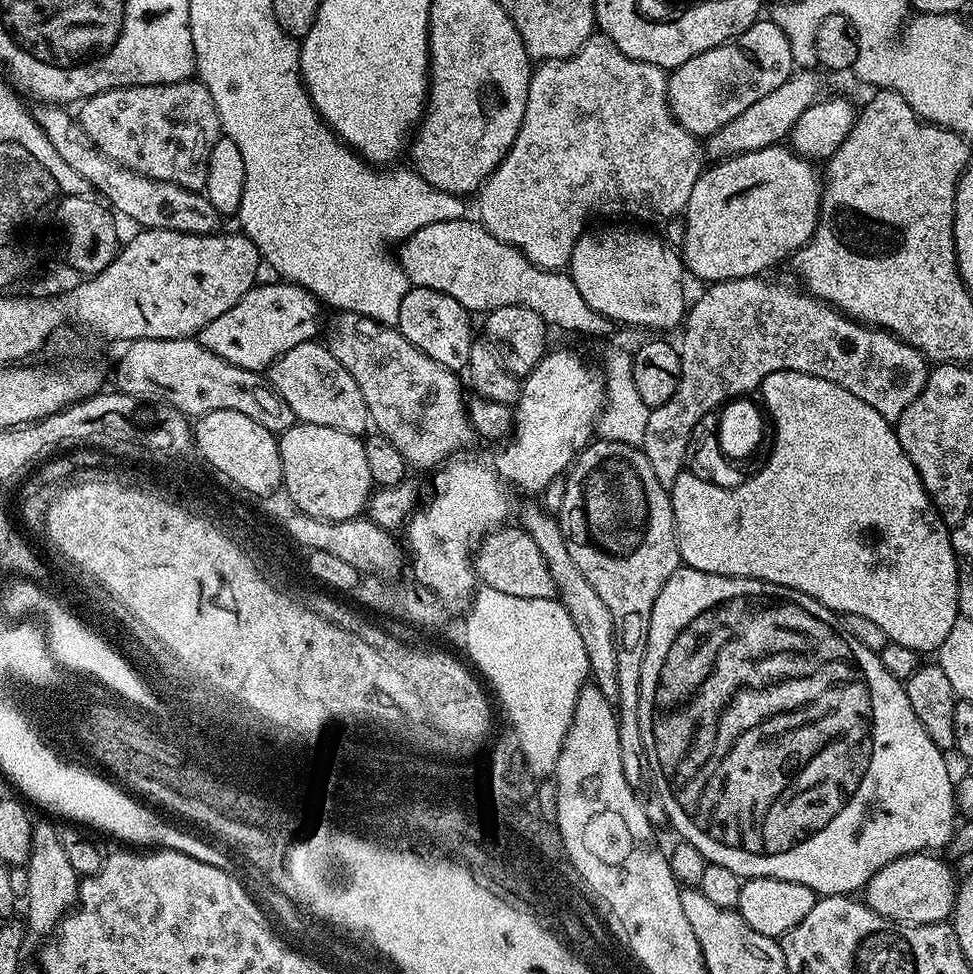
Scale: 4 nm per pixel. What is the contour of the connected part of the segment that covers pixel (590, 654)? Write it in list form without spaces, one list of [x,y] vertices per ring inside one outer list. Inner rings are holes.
[[[543,507],[528,508],[521,514],[519,523],[534,538],[535,545],[542,552],[542,558],[550,570],[550,578],[554,578],[554,586],[558,593],[560,605],[567,610],[574,622],[574,630],[582,637],[582,646],[586,646],[588,671],[591,683],[607,700],[618,698],[618,654],[616,653],[616,635],[614,634],[614,618],[610,618],[610,610],[606,610],[606,602],[594,594],[590,582],[582,578],[582,570],[574,566],[574,558],[570,558],[570,550],[566,550],[566,542],[562,538],[560,521]]]

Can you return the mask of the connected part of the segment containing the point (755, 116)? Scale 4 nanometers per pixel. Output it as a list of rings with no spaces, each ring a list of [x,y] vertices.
[[[812,70],[793,71],[792,75],[786,78],[786,82],[778,86],[778,90],[766,94],[766,98],[758,98],[758,102],[754,102],[754,106],[749,106],[747,110],[742,110],[742,114],[738,114],[734,122],[726,122],[726,126],[707,137],[707,155],[712,155],[711,159],[719,162],[730,156],[740,156],[743,152],[753,152],[768,148],[772,144],[780,144],[783,136],[785,139],[791,133],[794,122],[798,122],[798,118],[802,118],[805,110],[815,104],[821,95],[820,80],[816,75]]]

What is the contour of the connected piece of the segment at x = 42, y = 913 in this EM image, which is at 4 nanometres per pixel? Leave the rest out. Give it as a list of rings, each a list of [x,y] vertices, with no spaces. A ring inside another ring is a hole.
[[[33,823],[32,852],[28,856],[26,869],[29,874],[29,892],[26,897],[28,916],[26,924],[36,932],[55,933],[62,917],[77,903],[78,875],[70,866],[62,843],[59,842],[59,831],[52,824]],[[72,904],[72,905],[71,905]]]

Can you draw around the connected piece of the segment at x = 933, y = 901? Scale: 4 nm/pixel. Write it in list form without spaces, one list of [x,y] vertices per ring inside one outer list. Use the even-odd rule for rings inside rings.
[[[912,853],[887,863],[863,889],[864,902],[878,915],[905,924],[934,924],[945,921],[956,898],[953,869],[931,853]]]

